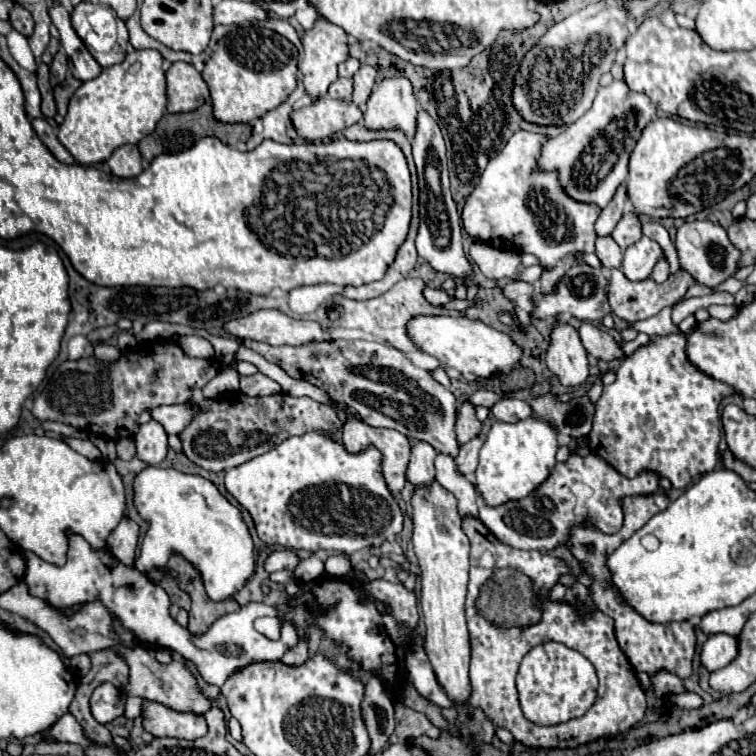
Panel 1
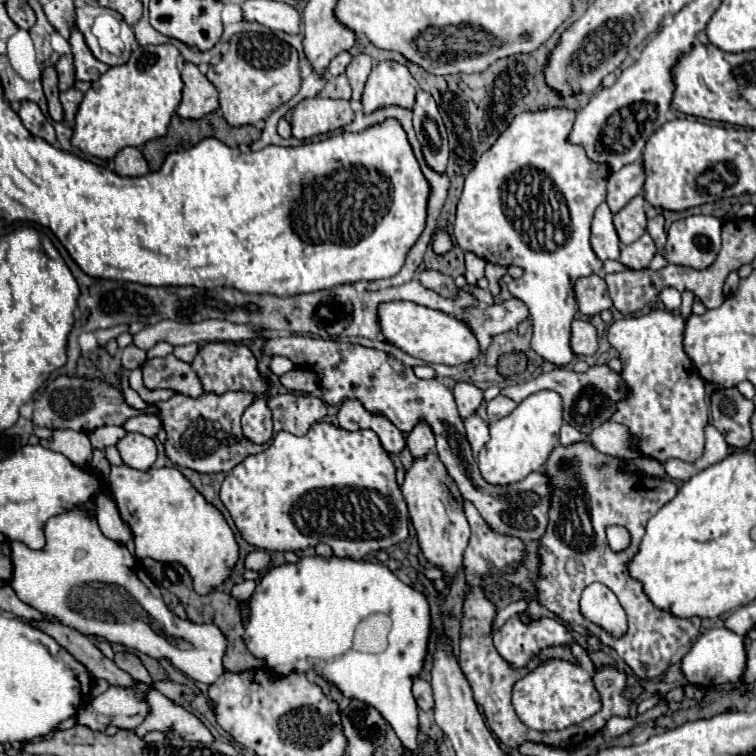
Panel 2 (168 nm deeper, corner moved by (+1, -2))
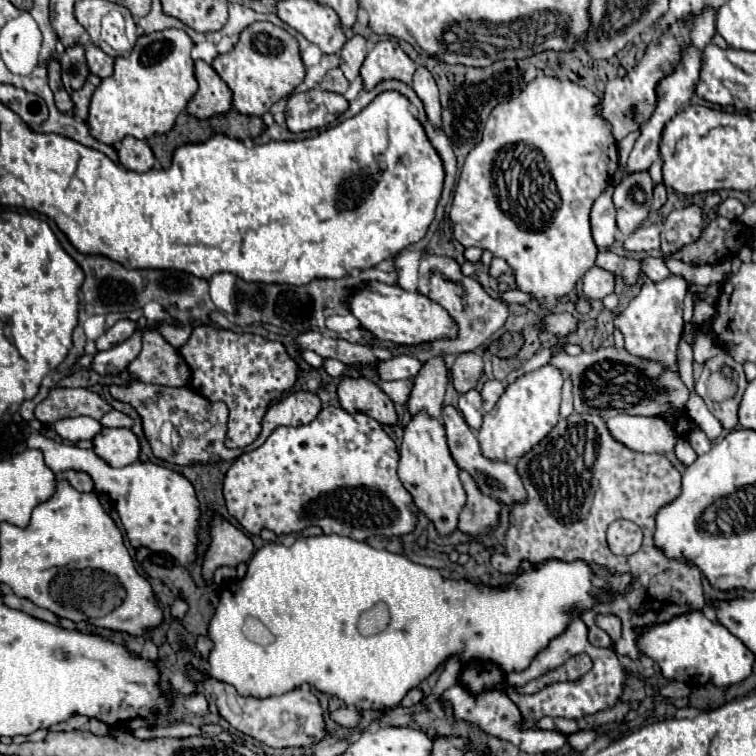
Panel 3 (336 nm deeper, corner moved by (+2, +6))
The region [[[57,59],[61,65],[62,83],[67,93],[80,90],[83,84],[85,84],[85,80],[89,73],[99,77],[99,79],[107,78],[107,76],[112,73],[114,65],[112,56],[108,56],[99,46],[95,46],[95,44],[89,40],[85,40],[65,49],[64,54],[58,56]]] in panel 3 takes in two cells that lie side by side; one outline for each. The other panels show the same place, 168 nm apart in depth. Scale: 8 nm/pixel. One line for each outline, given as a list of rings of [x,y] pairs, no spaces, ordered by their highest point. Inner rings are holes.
[[[89,40],[83,41],[82,46],[90,73],[99,77],[99,79],[107,78],[112,73],[114,65],[112,56],[108,56],[99,46],[95,46]]]
[[[82,42],[65,49],[64,54],[58,56],[57,59],[61,65],[61,77],[65,91],[70,93],[80,90],[90,73]]]

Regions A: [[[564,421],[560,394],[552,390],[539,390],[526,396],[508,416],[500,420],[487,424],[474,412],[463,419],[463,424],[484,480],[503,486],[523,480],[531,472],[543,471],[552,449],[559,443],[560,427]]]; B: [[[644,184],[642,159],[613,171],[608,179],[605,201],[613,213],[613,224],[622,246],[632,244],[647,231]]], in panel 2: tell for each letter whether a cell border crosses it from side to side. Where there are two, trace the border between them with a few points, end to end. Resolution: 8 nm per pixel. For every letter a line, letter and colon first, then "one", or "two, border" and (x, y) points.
A: two, border (489, 424), (489, 437), (479, 450), (477, 457)
B: two, border (642, 193), (634, 195), (618, 211), (613, 213)

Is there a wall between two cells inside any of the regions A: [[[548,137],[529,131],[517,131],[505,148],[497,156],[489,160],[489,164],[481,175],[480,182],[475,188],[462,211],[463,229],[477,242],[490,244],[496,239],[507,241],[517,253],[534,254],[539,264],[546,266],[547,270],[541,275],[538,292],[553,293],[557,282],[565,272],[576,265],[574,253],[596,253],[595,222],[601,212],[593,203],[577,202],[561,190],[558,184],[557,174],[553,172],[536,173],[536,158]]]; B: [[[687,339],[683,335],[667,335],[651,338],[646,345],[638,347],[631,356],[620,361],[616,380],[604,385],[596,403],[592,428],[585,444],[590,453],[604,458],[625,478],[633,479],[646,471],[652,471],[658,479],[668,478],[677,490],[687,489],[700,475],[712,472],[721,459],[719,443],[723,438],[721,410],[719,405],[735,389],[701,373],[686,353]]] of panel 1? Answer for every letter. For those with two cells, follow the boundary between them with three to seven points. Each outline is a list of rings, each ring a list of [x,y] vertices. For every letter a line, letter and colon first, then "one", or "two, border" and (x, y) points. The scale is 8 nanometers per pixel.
A: one
B: one

